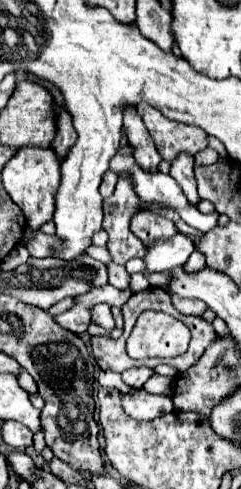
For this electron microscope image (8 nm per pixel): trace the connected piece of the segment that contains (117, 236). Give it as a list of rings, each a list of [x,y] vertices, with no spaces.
[[[127,174],[119,176],[113,196],[103,200],[103,230],[109,234],[107,250],[115,264],[127,264],[131,258],[145,258],[147,254],[145,244],[129,230],[131,218],[143,210],[143,204],[147,202],[137,196]]]

